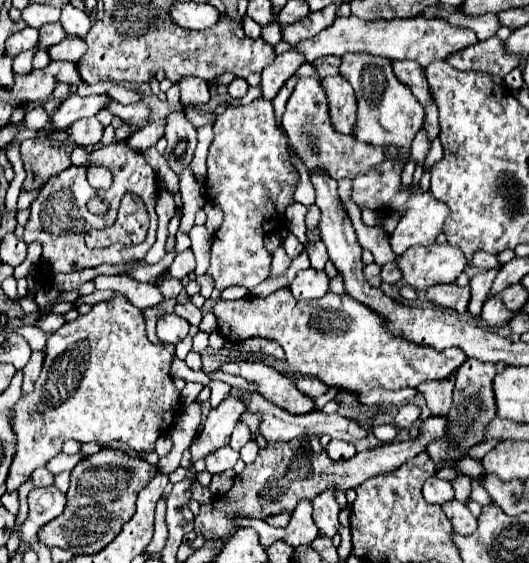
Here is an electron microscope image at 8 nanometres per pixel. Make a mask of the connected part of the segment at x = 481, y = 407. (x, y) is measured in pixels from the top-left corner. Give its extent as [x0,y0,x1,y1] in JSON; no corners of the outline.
[426,359,496,471]

